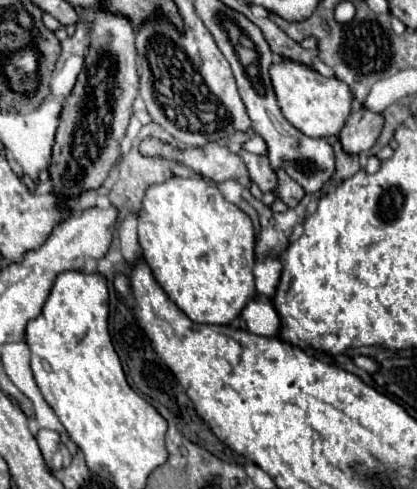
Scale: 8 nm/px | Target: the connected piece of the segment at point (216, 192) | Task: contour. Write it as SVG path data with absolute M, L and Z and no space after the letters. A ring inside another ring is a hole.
M173 176L147 188L139 210L139 244L159 286L177 304L177 308L197 324L231 324L241 314L245 304L257 296L253 278L253 222L239 206L227 202L217 186L211 186L203 178Z

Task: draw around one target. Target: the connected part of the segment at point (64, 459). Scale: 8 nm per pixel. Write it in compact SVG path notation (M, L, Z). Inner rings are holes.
M39 430L37 442L39 442L41 454L43 454L49 470L61 470L61 468L67 468L71 464L71 454L61 444L59 434L55 430Z

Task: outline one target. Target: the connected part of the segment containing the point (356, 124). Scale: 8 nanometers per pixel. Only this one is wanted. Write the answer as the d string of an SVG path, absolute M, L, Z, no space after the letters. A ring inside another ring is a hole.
M361 108L349 116L345 128L339 134L339 142L343 150L351 156L369 152L371 146L377 142L381 126L383 126L381 114Z

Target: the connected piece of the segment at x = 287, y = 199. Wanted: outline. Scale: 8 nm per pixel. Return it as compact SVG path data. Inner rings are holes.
M275 170L277 174L277 186L273 188L273 194L277 198L281 198L287 206L297 206L299 200L305 196L305 190L301 190L301 186L297 182L293 182L293 178L289 178L289 174L285 170Z

